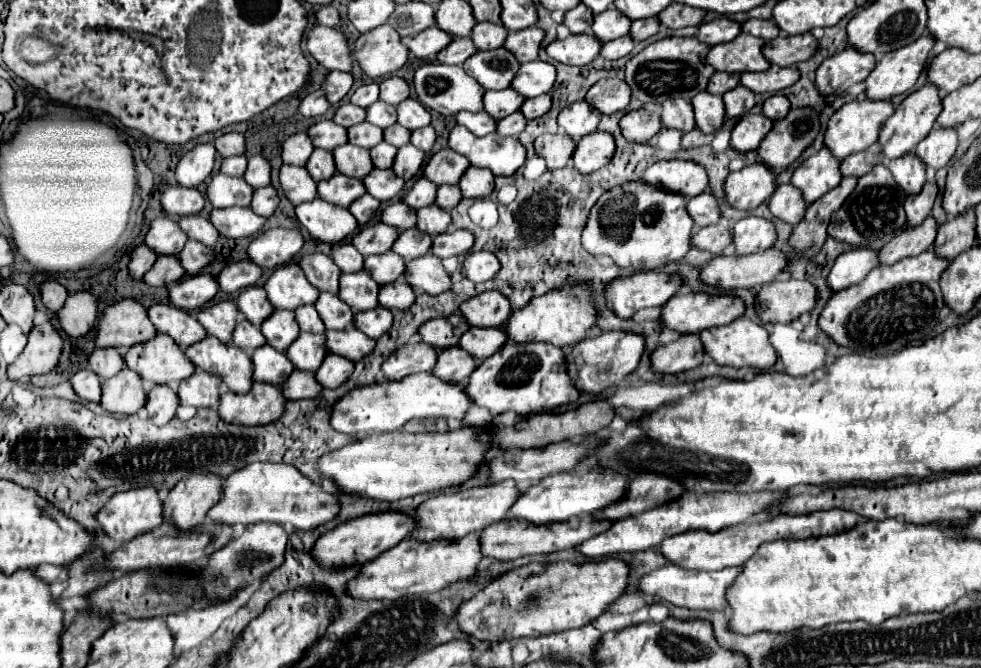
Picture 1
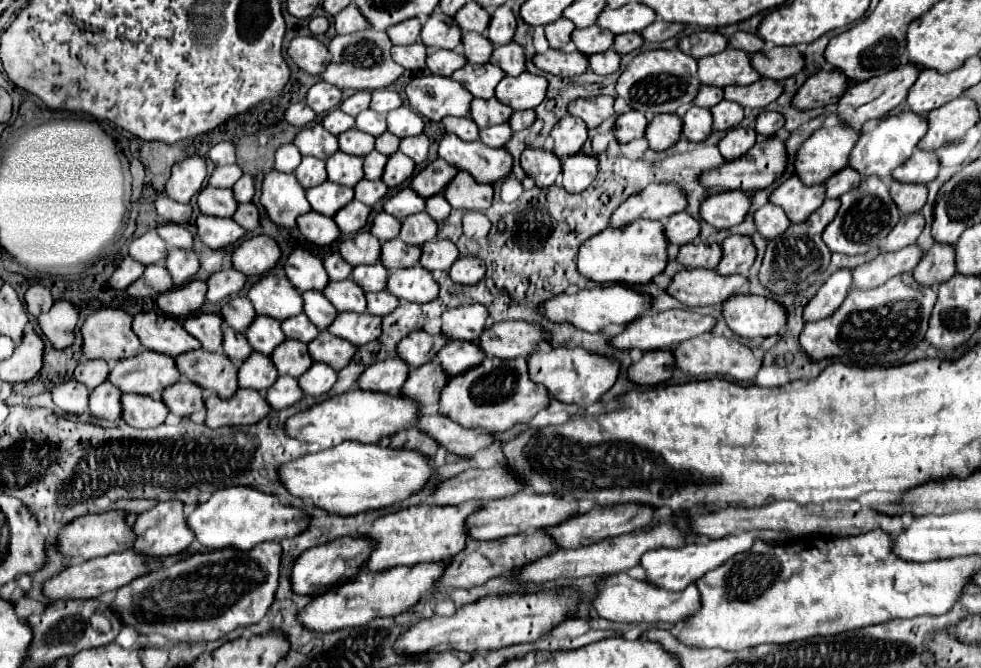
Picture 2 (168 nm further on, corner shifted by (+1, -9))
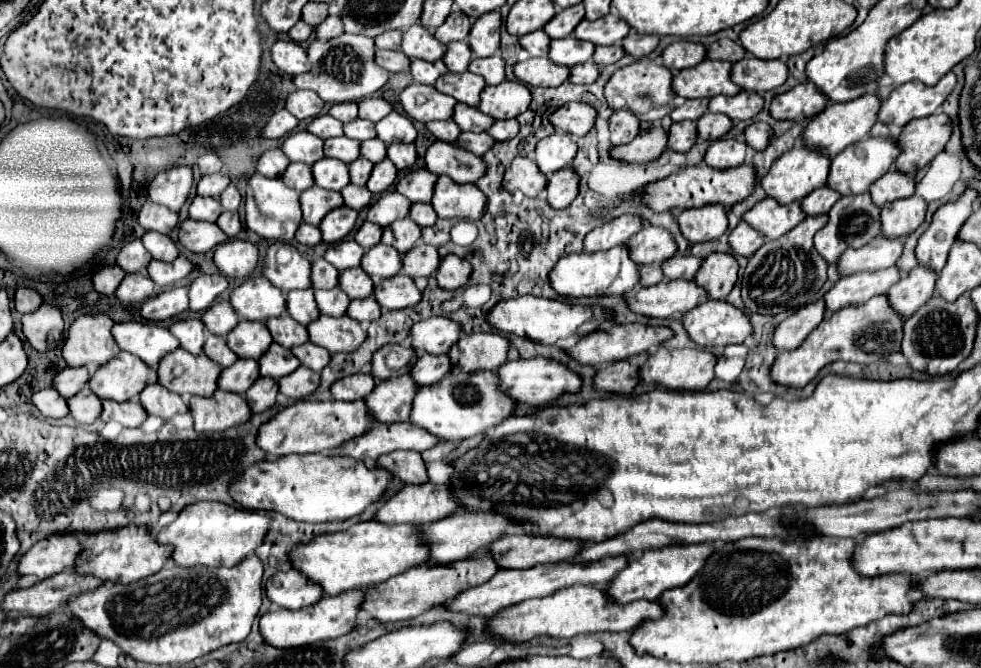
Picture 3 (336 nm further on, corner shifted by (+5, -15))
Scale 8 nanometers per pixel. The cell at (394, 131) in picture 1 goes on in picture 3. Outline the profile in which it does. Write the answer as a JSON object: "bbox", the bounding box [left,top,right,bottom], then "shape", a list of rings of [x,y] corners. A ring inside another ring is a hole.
{"bbox":[361,139,387,163],"shape":[[[369,139],[361,143],[361,155],[373,163],[379,163],[387,155],[387,145],[381,139]]]}

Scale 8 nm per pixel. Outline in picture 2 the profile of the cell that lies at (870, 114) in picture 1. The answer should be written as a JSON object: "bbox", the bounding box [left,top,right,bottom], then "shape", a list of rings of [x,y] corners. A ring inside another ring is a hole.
{"bbox":[793,125,859,187],"shape":[[[843,125],[817,129],[795,153],[793,175],[807,187],[827,181],[827,177],[847,167],[847,157],[857,139],[859,133]]]}

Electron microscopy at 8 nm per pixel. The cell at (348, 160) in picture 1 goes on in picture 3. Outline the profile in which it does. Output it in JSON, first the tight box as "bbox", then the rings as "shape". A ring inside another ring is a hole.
{"bbox":[313,157,351,191],"shape":[[[325,157],[313,165],[313,177],[315,185],[331,191],[341,191],[351,183],[349,165],[331,157]]]}

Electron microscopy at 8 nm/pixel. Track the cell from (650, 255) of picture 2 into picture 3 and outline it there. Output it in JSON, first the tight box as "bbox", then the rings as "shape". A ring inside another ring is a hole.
{"bbox":[549,243,641,297],"shape":[[[627,243],[617,245],[609,251],[595,251],[595,253],[573,253],[573,255],[565,255],[563,259],[559,259],[559,263],[553,267],[549,279],[551,279],[551,287],[567,297],[595,297],[595,295],[627,295],[633,293],[639,283],[641,283],[641,275],[639,275],[641,265],[637,265],[631,255],[629,255],[629,247]]]}

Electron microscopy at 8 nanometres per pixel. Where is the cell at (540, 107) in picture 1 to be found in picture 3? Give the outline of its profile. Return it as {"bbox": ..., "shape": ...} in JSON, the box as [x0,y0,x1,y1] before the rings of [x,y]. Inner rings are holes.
{"bbox":[487,119,519,141],"shape":[[[505,119],[505,121],[495,121],[493,127],[487,131],[495,141],[507,141],[517,137],[519,133],[519,121],[517,119]]]}

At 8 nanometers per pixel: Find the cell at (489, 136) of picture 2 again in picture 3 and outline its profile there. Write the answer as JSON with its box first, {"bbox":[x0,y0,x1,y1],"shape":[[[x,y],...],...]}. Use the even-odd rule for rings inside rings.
{"bbox":[457,133,495,157],"shape":[[[461,133],[457,139],[457,145],[465,147],[467,151],[481,157],[487,153],[487,149],[491,149],[495,145],[495,139],[489,133]]]}

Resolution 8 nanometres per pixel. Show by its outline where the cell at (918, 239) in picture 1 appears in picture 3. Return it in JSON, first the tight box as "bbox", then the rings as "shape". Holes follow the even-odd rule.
{"bbox":[825,267,901,313],"shape":[[[887,267],[879,271],[861,271],[839,279],[833,289],[825,295],[827,313],[839,311],[847,305],[859,305],[875,295],[887,293],[901,279],[897,267]]]}

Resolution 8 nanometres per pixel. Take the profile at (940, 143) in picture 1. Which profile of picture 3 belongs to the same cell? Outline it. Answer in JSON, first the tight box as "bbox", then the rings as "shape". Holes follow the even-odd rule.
{"bbox":[869,169,917,207],"shape":[[[891,169],[881,179],[877,179],[869,191],[871,191],[871,197],[875,199],[875,205],[883,207],[889,201],[903,199],[903,197],[909,197],[911,193],[915,193],[915,185],[917,185],[917,181],[913,175]]]}

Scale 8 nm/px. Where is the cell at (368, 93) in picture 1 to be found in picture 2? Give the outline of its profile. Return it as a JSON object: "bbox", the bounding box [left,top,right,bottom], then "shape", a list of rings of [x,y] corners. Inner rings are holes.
{"bbox":[339,91,371,117],"shape":[[[357,91],[357,93],[351,95],[349,99],[345,99],[345,101],[339,105],[339,109],[345,111],[347,115],[351,115],[351,117],[357,117],[363,109],[369,107],[369,103],[371,103],[371,93],[367,93],[367,91]]]}

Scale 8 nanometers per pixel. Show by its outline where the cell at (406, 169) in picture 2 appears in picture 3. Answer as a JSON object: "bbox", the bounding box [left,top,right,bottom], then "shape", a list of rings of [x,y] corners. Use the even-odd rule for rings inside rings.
{"bbox":[367,159,397,195],"shape":[[[383,159],[381,163],[377,163],[371,171],[371,179],[367,181],[367,187],[371,193],[381,195],[385,191],[389,191],[395,185],[397,179],[397,167],[395,163],[391,163],[391,159]]]}

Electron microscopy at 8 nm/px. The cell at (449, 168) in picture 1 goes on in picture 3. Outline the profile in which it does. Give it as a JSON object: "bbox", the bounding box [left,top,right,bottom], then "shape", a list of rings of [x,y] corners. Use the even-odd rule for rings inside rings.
{"bbox":[397,169,439,203],"shape":[[[419,169],[413,173],[407,173],[399,183],[397,183],[397,191],[401,195],[405,195],[411,203],[429,203],[431,195],[435,191],[435,183],[437,183],[439,175],[431,173],[429,169]]]}

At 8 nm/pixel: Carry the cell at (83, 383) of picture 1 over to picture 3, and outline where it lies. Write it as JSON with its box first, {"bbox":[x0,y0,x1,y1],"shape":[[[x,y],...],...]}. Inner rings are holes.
{"bbox":[33,387,69,419],"shape":[[[53,387],[35,393],[35,395],[33,395],[33,403],[37,405],[37,409],[39,409],[45,417],[61,419],[61,417],[67,417],[67,415],[69,415],[69,405],[67,405],[67,401],[65,401]]]}

